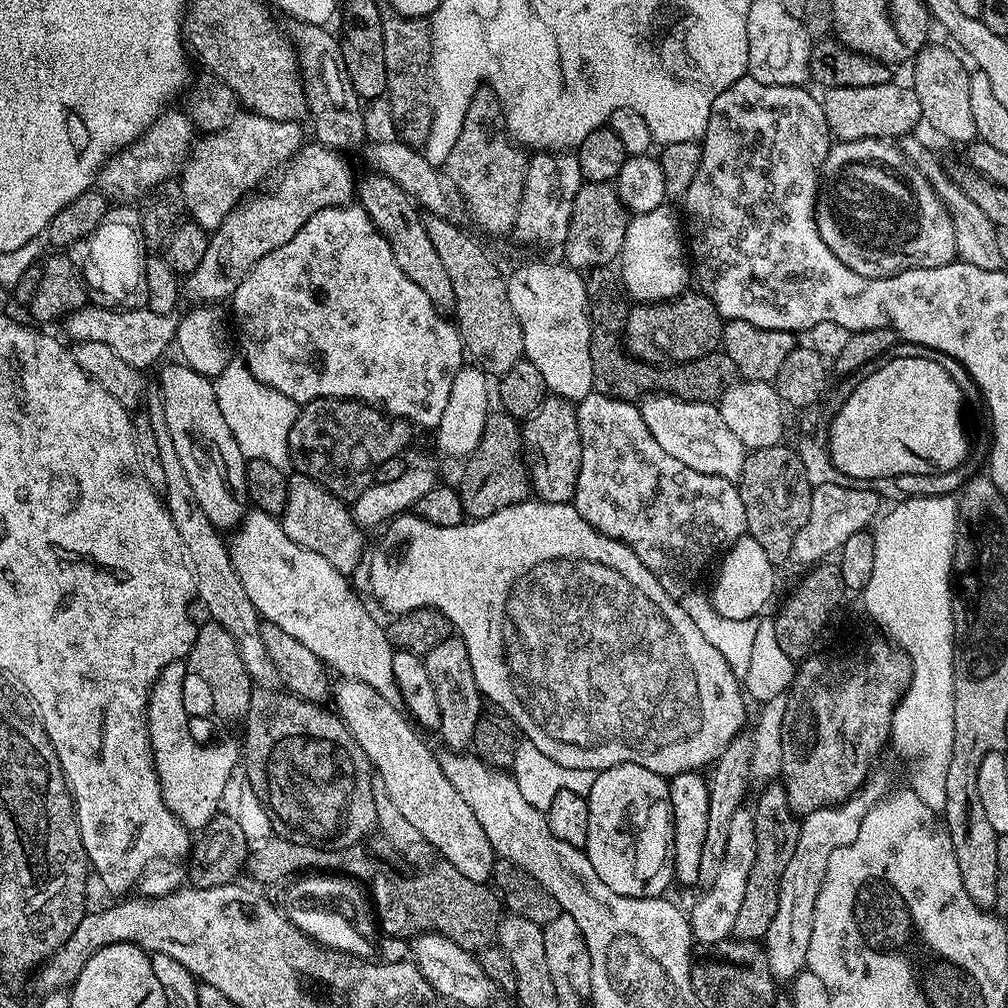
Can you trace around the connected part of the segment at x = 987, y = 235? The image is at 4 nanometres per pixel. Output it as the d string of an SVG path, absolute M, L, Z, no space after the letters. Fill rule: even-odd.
M909 134L899 141L898 147L908 157L908 161L925 176L935 190L936 197L944 203L944 208L954 226L956 256L965 264L978 266L978 270L1001 271L1005 267L1004 252L1000 249L999 238L1001 239L1001 237L998 235L996 223L990 218L986 218L986 214L982 214L982 210L978 210L978 206L974 206L974 202L970 202L970 198L966 198L964 191L952 181L946 168L944 172L943 166L936 161L935 154L922 141L915 140L916 138L915 135Z

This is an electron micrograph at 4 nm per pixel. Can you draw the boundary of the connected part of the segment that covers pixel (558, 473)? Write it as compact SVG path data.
M559 398L545 399L544 405L527 417L522 435L531 491L547 504L572 504L582 466L582 438L576 421L576 404Z

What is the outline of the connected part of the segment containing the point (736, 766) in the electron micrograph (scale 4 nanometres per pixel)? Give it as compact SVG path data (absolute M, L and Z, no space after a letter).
M741 734L726 746L714 767L711 769L712 776L707 777L708 789L710 790L710 815L706 817L706 842L702 846L702 862L698 866L700 884L707 886L718 878L718 870L722 867L722 857L726 854L726 837L730 831L730 822L734 814L745 803L744 794L750 781L752 754L752 741L747 735Z

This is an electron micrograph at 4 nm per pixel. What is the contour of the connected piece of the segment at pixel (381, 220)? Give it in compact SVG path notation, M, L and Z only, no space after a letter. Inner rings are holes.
M368 174L358 184L358 203L366 210L370 222L390 242L390 250L394 250L394 262L410 278L410 282L418 282L422 290L426 290L426 298L434 302L437 310L455 309L454 286L450 286L450 278L442 266L442 258L438 258L438 250L434 250L430 242L430 234L426 234L424 216L412 197L407 196L390 178L379 174Z

